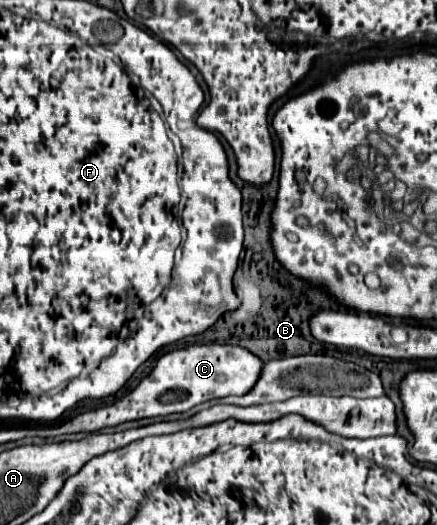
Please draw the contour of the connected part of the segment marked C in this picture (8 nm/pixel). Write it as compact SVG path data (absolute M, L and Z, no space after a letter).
M190 345L184 349L170 351L162 355L152 369L148 377L142 379L142 383L130 391L124 399L92 409L86 413L80 413L62 425L56 425L56 435L68 435L68 433L80 433L80 431L98 431L104 427L114 427L124 421L134 421L142 417L158 417L158 415L170 415L170 413L184 413L200 403L228 397L228 395L242 395L248 393L254 383L258 381L262 361L252 355L250 351L236 347L236 345Z

